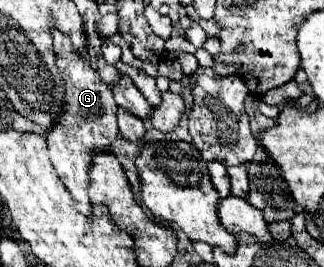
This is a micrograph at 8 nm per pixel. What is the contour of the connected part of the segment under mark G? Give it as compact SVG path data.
M54 31L54 53L56 53L56 65L66 83L66 97L64 97L64 113L62 113L60 121L54 125L52 131L48 131L50 159L52 159L52 165L58 173L58 177L70 191L72 199L80 203L82 213L92 215L92 203L88 199L90 163L92 163L94 153L98 153L102 149L110 149L110 143L116 141L118 105L116 105L114 95L108 89L108 85L98 77L98 73L90 67L90 63L84 59L84 55L80 55L72 49L70 39L60 31Z

